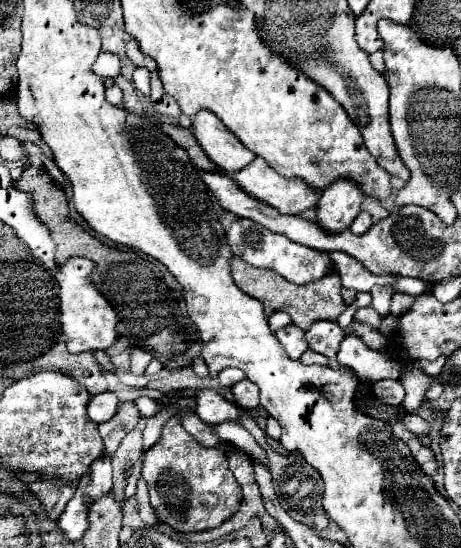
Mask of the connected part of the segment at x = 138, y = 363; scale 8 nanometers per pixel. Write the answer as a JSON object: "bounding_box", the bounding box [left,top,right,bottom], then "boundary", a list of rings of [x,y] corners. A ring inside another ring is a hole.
{"bounding_box":[130,347,152,375],"boundary":[[[132,347],[130,349],[130,371],[134,375],[144,375],[144,369],[146,365],[152,361],[152,355],[150,351],[144,351],[140,347]]]}

